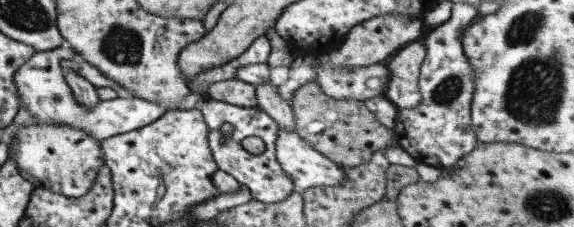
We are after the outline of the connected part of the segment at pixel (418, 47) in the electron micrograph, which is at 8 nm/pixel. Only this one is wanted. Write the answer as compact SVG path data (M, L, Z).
M414 41L399 48L384 61L391 76L384 97L398 109L414 108L420 104L418 83L425 56L426 47Z

